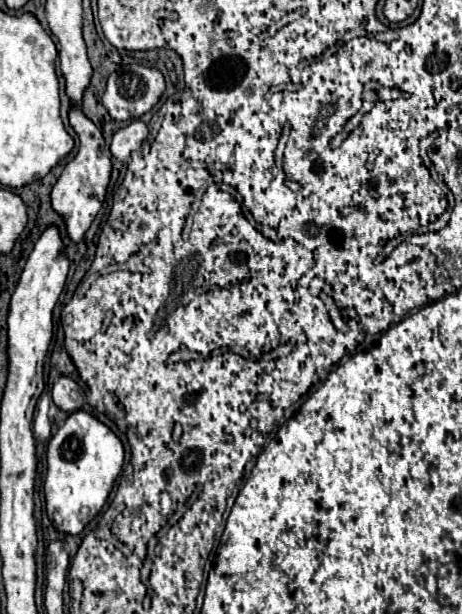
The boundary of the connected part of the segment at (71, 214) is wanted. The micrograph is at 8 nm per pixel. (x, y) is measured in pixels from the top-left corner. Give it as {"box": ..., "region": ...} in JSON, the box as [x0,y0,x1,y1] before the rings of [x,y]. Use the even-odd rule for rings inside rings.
{"box":[51,107,113,243],"region":[[[71,107],[69,123],[79,137],[79,151],[77,151],[75,159],[71,159],[65,165],[59,181],[55,183],[55,187],[51,191],[51,207],[57,215],[63,217],[67,237],[73,243],[81,243],[89,225],[93,223],[95,215],[99,213],[99,209],[105,201],[105,189],[109,185],[113,165],[111,165],[111,157],[105,155],[105,139],[101,135],[101,131],[93,125],[93,121],[89,121],[77,107]]]}

